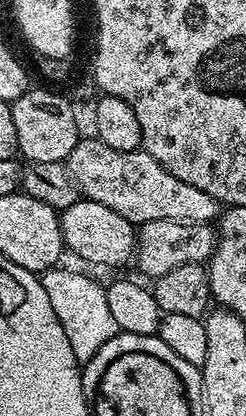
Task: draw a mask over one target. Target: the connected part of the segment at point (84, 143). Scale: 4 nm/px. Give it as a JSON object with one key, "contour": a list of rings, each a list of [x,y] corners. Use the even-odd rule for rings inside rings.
{"contour":[[[81,138],[70,150],[68,173],[81,197],[94,202],[102,202],[102,206],[110,206],[114,214],[122,214],[134,226],[154,222],[155,220],[173,220],[183,224],[207,224],[219,217],[222,206],[206,190],[198,190],[198,186],[190,186],[190,182],[182,182],[182,178],[174,178],[170,170],[166,170],[150,154],[143,150],[123,152],[112,150],[106,142],[95,138]]]}

